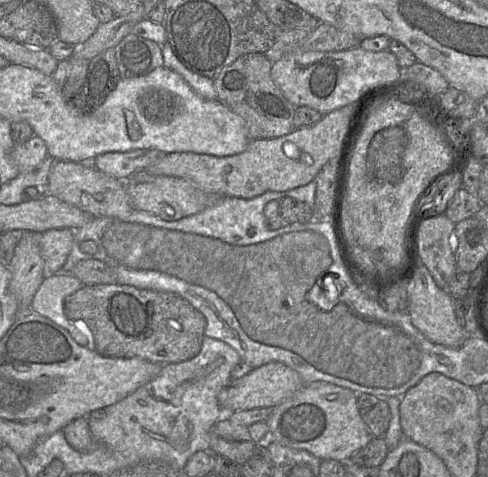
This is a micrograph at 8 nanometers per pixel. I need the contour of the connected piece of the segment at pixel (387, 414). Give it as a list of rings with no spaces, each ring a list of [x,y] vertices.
[[[371,394],[357,395],[358,409],[372,438],[384,438],[391,419],[391,412],[386,401]]]

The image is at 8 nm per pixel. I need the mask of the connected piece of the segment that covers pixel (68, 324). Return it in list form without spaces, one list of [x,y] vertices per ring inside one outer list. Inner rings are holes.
[[[61,272],[46,277],[33,298],[31,309],[67,330],[80,346],[95,350],[91,332],[83,335],[74,327],[73,321],[69,320],[64,312],[65,299],[83,286],[84,284],[71,273]]]

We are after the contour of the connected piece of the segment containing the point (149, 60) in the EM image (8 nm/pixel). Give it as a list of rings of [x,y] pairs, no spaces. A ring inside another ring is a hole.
[[[129,34],[113,49],[123,77],[143,76],[164,66],[161,46],[142,36]]]

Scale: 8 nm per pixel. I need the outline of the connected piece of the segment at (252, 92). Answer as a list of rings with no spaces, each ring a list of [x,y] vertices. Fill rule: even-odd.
[[[249,53],[240,56],[212,79],[217,99],[244,119],[250,140],[277,138],[293,130],[296,108],[274,83],[271,66],[265,54]]]

